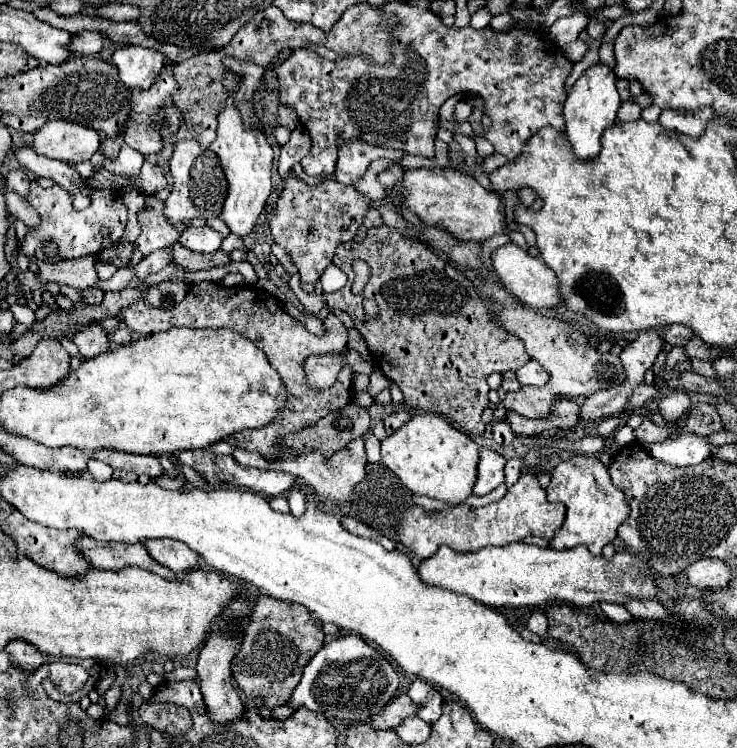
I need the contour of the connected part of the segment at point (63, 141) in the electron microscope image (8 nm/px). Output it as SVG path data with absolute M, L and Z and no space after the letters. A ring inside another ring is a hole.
M50 120L34 132L32 148L36 154L56 158L62 162L90 160L98 150L98 132L82 124L70 124L64 120Z

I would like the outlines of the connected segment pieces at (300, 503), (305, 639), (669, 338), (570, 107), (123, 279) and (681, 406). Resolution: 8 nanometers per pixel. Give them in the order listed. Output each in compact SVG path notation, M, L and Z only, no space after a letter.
M292 488L288 494L286 494L288 502L290 502L290 512L294 516L300 516L304 512L304 494L298 490L298 488Z
M260 596L254 604L250 624L246 626L240 650L232 660L232 676L246 698L262 696L266 706L276 708L290 700L292 690L302 678L302 668L322 648L324 632L318 628L316 618L300 604Z
M672 324L672 326L666 326L664 328L664 342L672 344L672 346L686 346L686 342L690 338L694 338L696 334L688 328L688 326L682 326L682 324Z
M594 64L574 82L568 92L564 118L566 118L566 134L574 148L574 154L580 160L592 160L600 152L600 134L604 128L616 122L616 112L620 108L620 96L616 90L616 74L614 68L606 64Z
M120 268L110 280L98 282L96 286L98 286L100 290L104 290L104 292L108 292L108 290L124 290L124 288L128 288L130 280L136 280L136 278L130 274L130 270L128 270L128 268Z
M678 390L678 392L674 392L674 394L666 396L666 398L662 398L658 406L660 406L662 416L664 416L666 420L674 422L674 420L676 420L676 418L680 418L680 416L682 416L686 410L690 410L692 400L690 400L688 392Z

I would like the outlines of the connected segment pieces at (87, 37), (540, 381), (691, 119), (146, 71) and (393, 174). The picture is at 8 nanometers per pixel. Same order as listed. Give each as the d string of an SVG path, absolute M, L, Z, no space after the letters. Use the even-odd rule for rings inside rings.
M82 30L82 32L78 32L78 34L72 36L72 42L68 44L68 50L72 54L76 54L76 56L90 56L90 54L100 52L102 44L104 44L102 34Z
M530 360L528 364L524 364L518 372L516 372L516 376L518 376L518 382L524 386L524 384L530 384L530 386L544 386L548 380L550 380L550 374L538 364L538 362L534 362L534 360Z
M704 106L696 112L678 112L678 110L664 110L660 114L660 124L666 128L666 130L674 130L678 134L686 134L686 136L692 136L692 138L698 138L708 120L712 118L712 106Z
M126 46L112 54L112 62L118 68L120 80L132 90L142 88L148 90L156 76L160 74L166 58L158 50L142 48L142 46Z
M390 166L388 170L384 170L382 174L378 174L378 180L384 188L394 186L398 180L402 178L402 166Z

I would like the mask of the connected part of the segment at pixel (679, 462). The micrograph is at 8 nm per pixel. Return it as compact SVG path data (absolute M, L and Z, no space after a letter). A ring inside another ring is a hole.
M682 434L676 440L650 444L648 452L670 466L694 466L710 456L710 444L704 436Z

